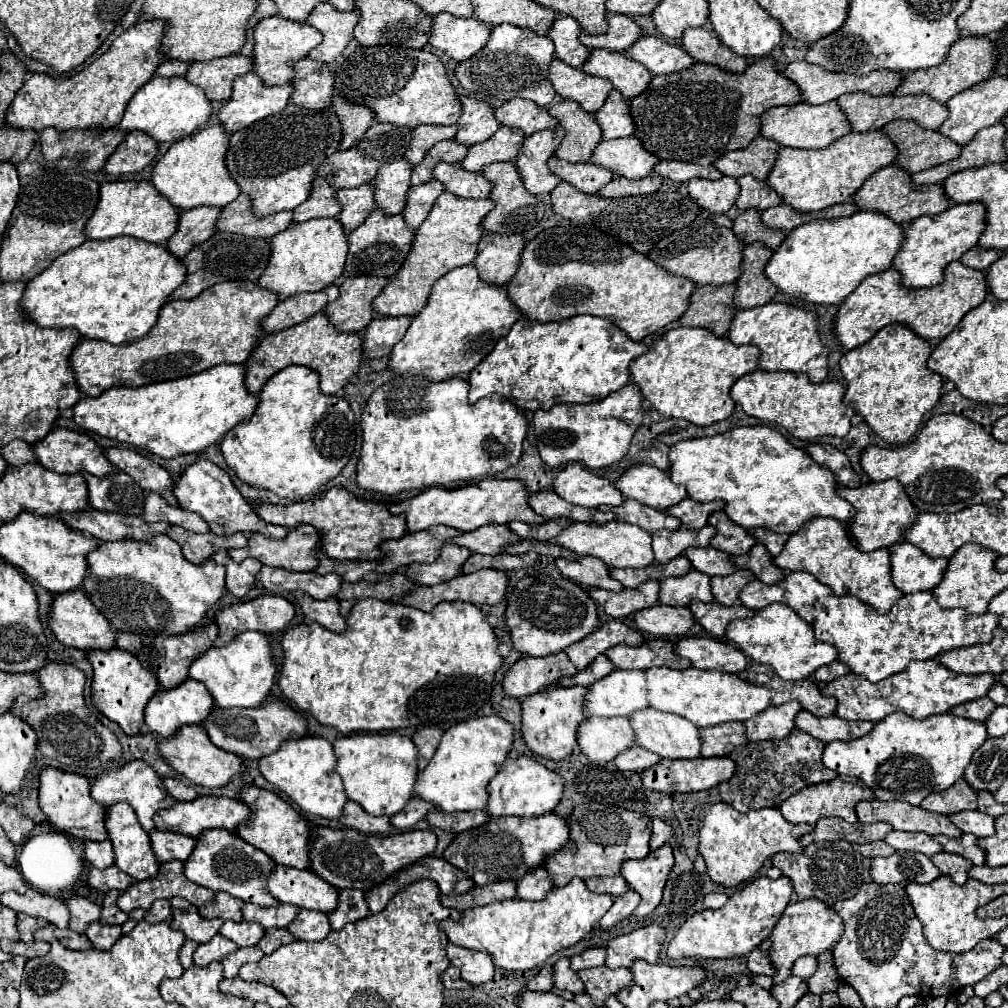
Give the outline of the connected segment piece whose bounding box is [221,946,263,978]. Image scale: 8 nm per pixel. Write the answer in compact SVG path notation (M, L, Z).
M253 946L253 948L239 948L227 956L223 956L221 964L223 964L223 976L225 978L235 978L239 968L247 962L257 962L263 958L263 952L259 946Z

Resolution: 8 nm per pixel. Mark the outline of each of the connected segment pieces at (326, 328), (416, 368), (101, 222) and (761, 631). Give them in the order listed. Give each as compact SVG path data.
M315 314L303 324L291 326L287 330L275 332L275 334L265 334L263 340L255 346L247 366L247 380L245 386L251 394L259 394L263 384L277 374L279 370L291 366L291 364L303 364L319 372L321 376L321 392L325 394L337 394L349 378L361 368L361 358L363 358L363 338L357 332L341 332L337 330L327 314Z
M473 264L459 266L435 282L427 306L413 318L407 334L393 348L389 366L401 374L419 374L437 382L465 376L493 350L499 338L507 336L519 318L521 312L509 300L505 286L481 280Z
M117 180L117 182L103 182L99 204L93 216L87 222L87 238L91 240L105 240L115 236L135 236L145 242L165 244L179 224L179 210L153 188L151 182L135 182L135 180Z
M769 604L763 610L757 610L753 618L733 620L727 626L725 638L737 646L745 656L759 664L767 664L783 680L805 680L811 678L819 666L831 664L837 660L837 648L825 642L819 642L811 630L811 624L801 620L789 606Z

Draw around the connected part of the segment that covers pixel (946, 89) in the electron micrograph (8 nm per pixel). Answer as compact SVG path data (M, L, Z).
M963 36L959 38L953 48L951 54L947 56L947 60L935 68L925 68L925 70L915 70L911 74L907 74L907 78L903 80L903 84L895 90L895 94L905 96L905 94L929 94L931 98L939 100L939 102L947 102L949 98L953 98L955 94L987 80L989 76L993 76L995 72L995 44L983 36Z

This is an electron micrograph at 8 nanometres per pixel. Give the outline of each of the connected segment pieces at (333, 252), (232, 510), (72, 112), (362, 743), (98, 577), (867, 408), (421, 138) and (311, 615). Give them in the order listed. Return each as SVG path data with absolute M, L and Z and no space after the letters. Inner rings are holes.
M317 218L291 224L287 230L271 238L271 260L257 284L277 292L281 298L289 298L299 292L319 292L343 274L347 250L347 232L337 218Z
M201 458L201 460L193 462L191 466L187 466L181 472L181 476L177 478L173 492L175 492L177 500L179 500L179 506L185 508L185 510L201 514L203 520L209 524L209 530L213 534L229 536L229 534L235 534L235 532L243 532L243 534L259 532L259 534L263 534L267 538L283 538L289 532L283 526L267 524L265 520L261 520L253 512L253 508L247 504L247 500L239 494L239 490L233 486L229 474L225 470L221 470L219 466L215 466L213 462L209 462L209 460Z
M157 18L139 20L135 26L117 36L113 46L91 66L63 78L63 82L49 74L33 74L17 92L11 108L7 110L7 124L13 128L33 130L45 130L53 126L61 132L97 126L111 128L119 124L133 94L153 78L155 68L163 62L161 40L165 26L167 22Z
M397 732L387 734L351 734L333 742L337 756L337 774L343 780L345 794L373 816L393 816L413 796L417 778L417 748L411 738Z
M167 534L153 536L151 540L99 542L99 546L87 554L87 576L83 580L83 590L115 630L131 632L137 636L171 636L183 634L197 626L205 612L221 600L221 596L225 594L225 570L213 560L205 560L203 564L191 564L183 558L181 546Z
M887 324L883 326L869 342L863 346L857 346L849 352L845 352L839 360L841 372L847 382L847 392L843 402L851 406L857 414L865 418L865 422L879 434L885 442L901 446L907 444L915 432L921 426L921 420L925 412L929 412L941 398L941 388L943 388L943 378L927 368L927 358L931 356L933 348L927 340L919 338L915 332L911 332L909 326L905 324Z
M417 126L413 130L413 142L407 148L405 158L411 160L411 164L421 164L423 156L429 152L431 146L435 146L441 140L455 138L457 126Z
M301 590L293 592L293 596L295 596L295 602L299 604L299 608L303 610L305 618L325 626L331 632L343 632L347 628L345 620L339 616L339 602L333 596L327 600L315 600Z

